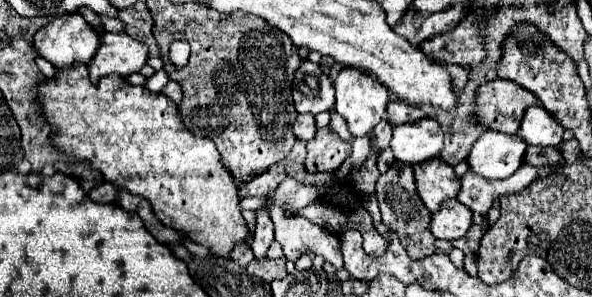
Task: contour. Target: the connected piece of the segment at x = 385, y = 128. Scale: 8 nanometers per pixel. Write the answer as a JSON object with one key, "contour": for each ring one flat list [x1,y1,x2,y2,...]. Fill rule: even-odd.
{"contour":[[381,119,377,125,375,125,375,129,373,129,373,133,375,133,375,145,377,145,377,153,379,151,383,151,383,147,389,147,389,141,391,141,391,125,389,125,389,121,387,119]]}

